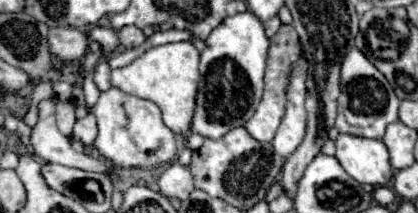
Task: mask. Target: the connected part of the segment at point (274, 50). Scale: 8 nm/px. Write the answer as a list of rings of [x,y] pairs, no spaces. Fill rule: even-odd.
[[[281,26],[279,32],[271,38],[271,46],[269,46],[269,58],[267,58],[267,70],[265,70],[265,94],[261,98],[259,108],[255,110],[253,118],[245,124],[247,132],[259,140],[259,142],[271,142],[273,134],[279,128],[279,122],[283,118],[285,112],[285,88],[287,88],[287,80],[289,80],[289,72],[291,72],[291,64],[301,56],[301,44],[297,38],[297,32],[293,30],[293,26]]]

